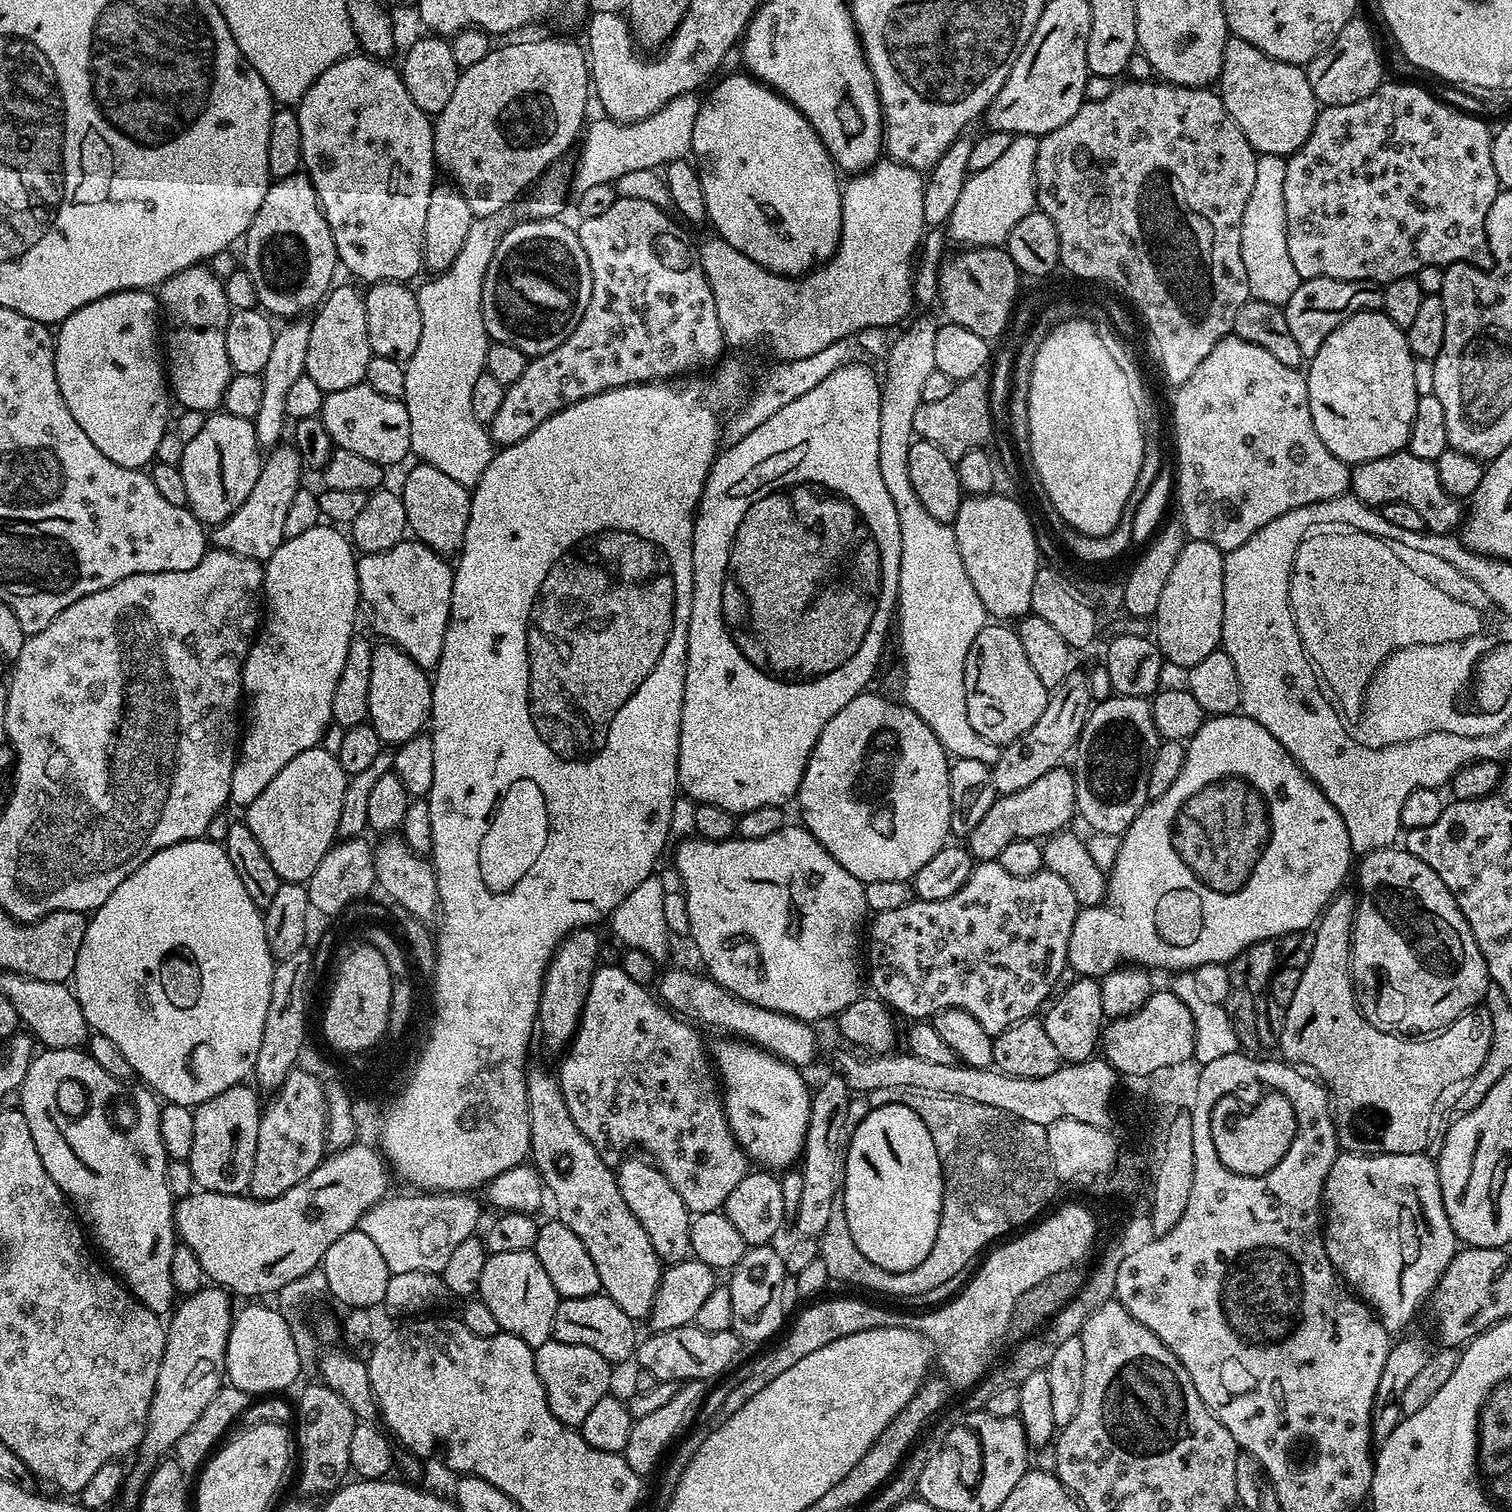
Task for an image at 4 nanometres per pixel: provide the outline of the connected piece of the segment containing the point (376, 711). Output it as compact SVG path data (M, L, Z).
M387 642L373 647L370 662L370 706L368 720L381 745L399 746L425 731L432 715L432 680L401 648Z

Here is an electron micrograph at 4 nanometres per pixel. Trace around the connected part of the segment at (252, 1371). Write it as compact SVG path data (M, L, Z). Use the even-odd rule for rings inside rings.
M250 1304L235 1313L227 1339L225 1377L227 1383L236 1389L244 1390L251 1396L268 1396L284 1392L297 1378L301 1377L296 1345L289 1319L275 1307Z

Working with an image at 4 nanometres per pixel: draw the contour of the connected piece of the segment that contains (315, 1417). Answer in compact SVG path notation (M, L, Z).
M308 1382L300 1392L300 1401L295 1401L294 1420L294 1444L300 1447L301 1493L308 1498L327 1498L345 1483L344 1475L350 1472L350 1442L358 1423L354 1410L323 1382Z

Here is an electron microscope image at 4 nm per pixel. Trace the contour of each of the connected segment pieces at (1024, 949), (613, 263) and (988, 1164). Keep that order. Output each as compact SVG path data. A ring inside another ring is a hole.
M995 860L977 863L967 882L954 894L950 894L950 898L942 898L938 902L913 899L911 904L898 906L898 910L878 912L871 917L866 928L866 976L867 979L868 976L872 979L873 989L871 988L871 991L883 1000L893 1013L899 1014L901 1017L903 1017L902 1015L909 1016L909 1021L912 1022L927 1021L929 1018L937 1016L939 1012L945 1012L947 1008L966 1010L966 1014L974 1014L974 1018L978 1018L982 1030L986 1030L986 1034L994 1038L1002 1030L1014 1026L1014 1022L1024 1020L1027 1016L1036 1016L1045 1001L1057 991L1056 983L1059 982L1064 968L1066 972L1069 967L1068 943L1070 942L1070 934L1074 930L1077 911L1078 901L1074 898L1074 890L1070 890L1064 876L1047 870L1041 870L1029 876L1015 876L1014 874L1006 874L1006 870L1002 870L1000 863Z
M617 198L614 206L608 207L603 214L597 214L594 218L583 218L579 221L580 224L576 228L578 242L582 242L582 250L586 250L586 258L590 262L590 270L592 271L590 306L586 306L586 314L582 314L582 322L578 322L574 334L570 334L570 338L566 338L566 342L562 342L562 346L550 350L550 354L531 357L522 378L518 378L518 382L505 387L502 407L498 410L498 414L494 414L490 425L493 445L507 446L522 442L522 438L526 438L526 434L530 434L538 426L542 426L542 422L546 422L546 418L558 414L574 402L582 402L594 394L602 394L606 390L614 390L615 388L625 388L631 384L646 384L652 381L667 382L673 378L680 378L685 374L695 373L692 372L695 368L704 368L707 364L714 363L723 354L724 348L726 349L726 341L722 334L722 326L718 326L718 310L714 307L714 296L710 290L710 282L700 264L700 258L694 244L691 244L684 237L683 230L667 216L668 214L665 209L660 208L654 202L646 202L642 198Z
M893 1086L870 1090L866 1093L866 1100L868 1108L887 1104L910 1106L910 1110L914 1110L914 1114L926 1122L926 1130L930 1130L930 1138L934 1138L944 1175L938 1234L930 1254L926 1254L926 1258L914 1266L914 1270L882 1270L882 1266L874 1266L874 1262L867 1260L858 1246L854 1246L854 1238L850 1238L846 1222L846 1210L843 1203L838 1202L830 1209L826 1230L818 1237L818 1259L826 1262L826 1270L833 1281L857 1284L860 1288L885 1292L888 1296L924 1296L939 1284L954 1279L993 1242L1007 1237L1013 1230L1031 1225L1041 1215L1040 1209L1057 1199L1057 1195L1052 1193L1049 1152L1045 1151L1048 1144L1047 1127L1023 1121L981 1102L921 1087Z

